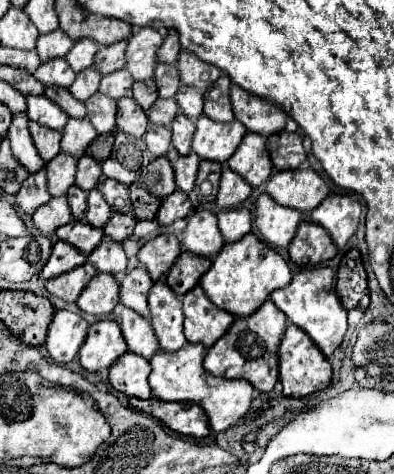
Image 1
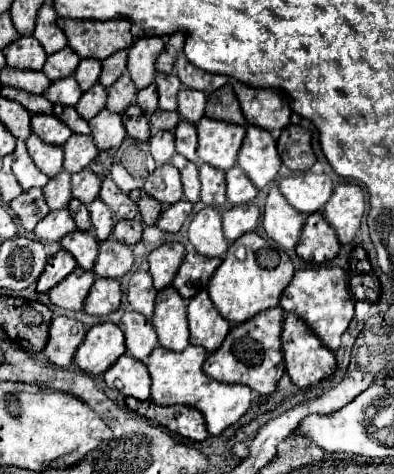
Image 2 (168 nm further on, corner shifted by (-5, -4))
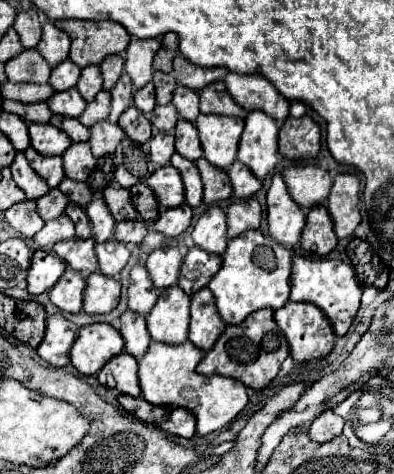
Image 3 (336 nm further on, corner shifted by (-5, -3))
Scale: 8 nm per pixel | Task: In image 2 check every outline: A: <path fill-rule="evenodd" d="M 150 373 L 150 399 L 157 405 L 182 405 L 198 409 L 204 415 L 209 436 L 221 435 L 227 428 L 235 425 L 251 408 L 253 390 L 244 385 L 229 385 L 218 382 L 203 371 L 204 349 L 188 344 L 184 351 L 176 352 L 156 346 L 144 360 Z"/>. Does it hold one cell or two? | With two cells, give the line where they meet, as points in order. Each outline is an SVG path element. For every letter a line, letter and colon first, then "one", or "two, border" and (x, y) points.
A: one

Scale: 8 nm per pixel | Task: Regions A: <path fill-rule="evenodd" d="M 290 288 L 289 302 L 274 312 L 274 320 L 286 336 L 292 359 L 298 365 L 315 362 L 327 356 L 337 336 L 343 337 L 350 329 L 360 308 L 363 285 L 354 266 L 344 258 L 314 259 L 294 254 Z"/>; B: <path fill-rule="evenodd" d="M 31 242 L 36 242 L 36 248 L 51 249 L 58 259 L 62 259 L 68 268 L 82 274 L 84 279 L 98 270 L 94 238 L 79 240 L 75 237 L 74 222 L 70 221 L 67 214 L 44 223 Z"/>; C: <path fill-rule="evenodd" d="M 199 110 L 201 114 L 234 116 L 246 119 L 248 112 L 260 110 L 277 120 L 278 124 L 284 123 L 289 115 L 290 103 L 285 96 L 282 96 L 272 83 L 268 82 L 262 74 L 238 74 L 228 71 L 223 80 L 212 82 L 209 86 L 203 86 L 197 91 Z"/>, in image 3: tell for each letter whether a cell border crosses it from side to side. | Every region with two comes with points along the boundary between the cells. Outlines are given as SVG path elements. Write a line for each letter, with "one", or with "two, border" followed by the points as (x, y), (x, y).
A: two, border (289, 301), (309, 301), (314, 303), (329, 319), (333, 331), (337, 335)
B: two, border (74, 237), (61, 239), (50, 248)
C: two, border (223, 80), (229, 95), (247, 112)

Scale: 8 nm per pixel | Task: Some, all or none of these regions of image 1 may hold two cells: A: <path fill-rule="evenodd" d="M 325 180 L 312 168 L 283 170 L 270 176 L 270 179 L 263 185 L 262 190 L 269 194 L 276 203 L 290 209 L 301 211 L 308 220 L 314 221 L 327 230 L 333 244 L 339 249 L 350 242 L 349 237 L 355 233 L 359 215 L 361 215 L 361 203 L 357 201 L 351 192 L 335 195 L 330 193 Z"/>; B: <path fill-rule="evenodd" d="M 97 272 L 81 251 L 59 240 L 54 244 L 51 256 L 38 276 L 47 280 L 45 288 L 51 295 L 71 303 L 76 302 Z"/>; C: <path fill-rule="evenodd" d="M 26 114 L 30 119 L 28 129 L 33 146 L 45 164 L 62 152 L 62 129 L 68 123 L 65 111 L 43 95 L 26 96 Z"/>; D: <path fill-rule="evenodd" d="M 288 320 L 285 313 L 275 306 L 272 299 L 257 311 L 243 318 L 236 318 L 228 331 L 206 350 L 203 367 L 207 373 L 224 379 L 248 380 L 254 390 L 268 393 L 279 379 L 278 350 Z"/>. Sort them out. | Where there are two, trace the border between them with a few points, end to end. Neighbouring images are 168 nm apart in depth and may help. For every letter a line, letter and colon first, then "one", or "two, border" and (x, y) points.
A: two, border (330, 194), (317, 205), (305, 215)
B: two, border (86, 262), (82, 262), (75, 268), (71, 268), (47, 280)
C: two, border (30, 120), (46, 126), (61, 132)
D: one

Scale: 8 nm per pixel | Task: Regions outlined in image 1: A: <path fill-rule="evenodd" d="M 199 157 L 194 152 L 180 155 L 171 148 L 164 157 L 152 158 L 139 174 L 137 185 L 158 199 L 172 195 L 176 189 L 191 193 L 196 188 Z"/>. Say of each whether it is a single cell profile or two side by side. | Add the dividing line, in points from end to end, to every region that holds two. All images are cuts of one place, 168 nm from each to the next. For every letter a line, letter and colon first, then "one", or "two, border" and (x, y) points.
A: two, border (164, 157), (172, 167), (173, 178), (177, 188)

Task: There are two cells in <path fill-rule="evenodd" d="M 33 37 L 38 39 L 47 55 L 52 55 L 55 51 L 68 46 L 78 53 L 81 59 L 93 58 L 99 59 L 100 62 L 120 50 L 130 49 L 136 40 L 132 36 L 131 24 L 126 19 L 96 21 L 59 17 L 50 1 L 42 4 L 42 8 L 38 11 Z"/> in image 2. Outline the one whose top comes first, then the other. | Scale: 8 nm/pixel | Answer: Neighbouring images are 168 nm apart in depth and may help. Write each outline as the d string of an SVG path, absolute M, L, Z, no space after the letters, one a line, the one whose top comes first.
M46 1L42 4L42 8L39 9L36 18L33 37L38 39L47 55L52 55L55 51L60 51L63 47L67 47L66 35L56 24L58 16L54 10L53 3Z
M58 16L56 24L65 33L67 46L81 59L93 58L102 62L120 50L130 49L136 40L126 19L96 21Z

